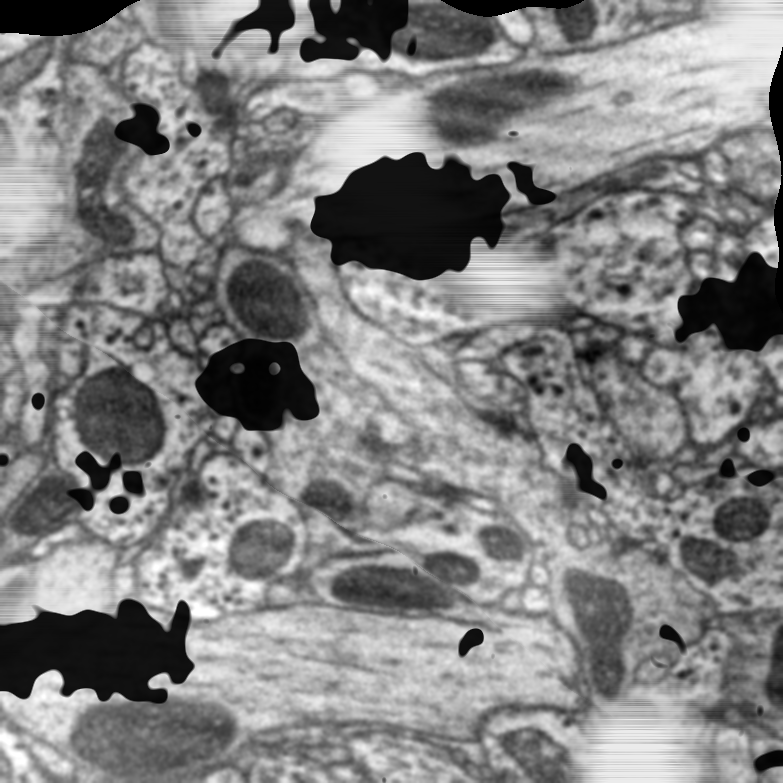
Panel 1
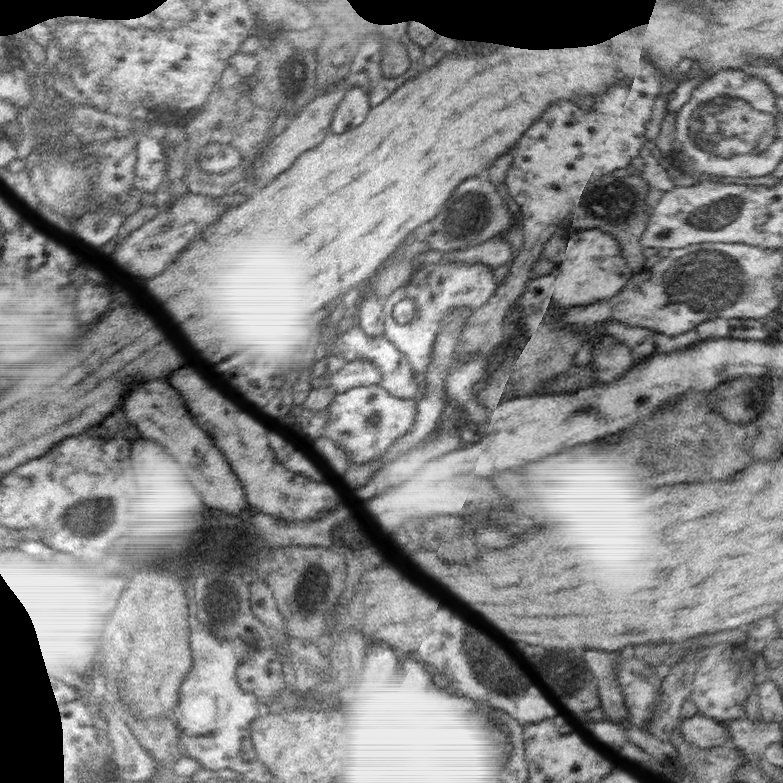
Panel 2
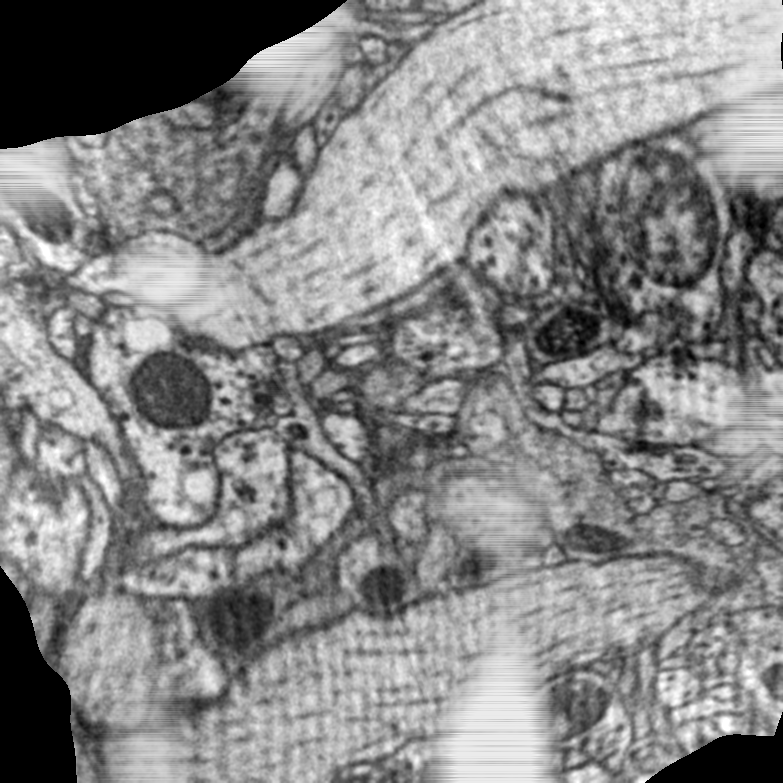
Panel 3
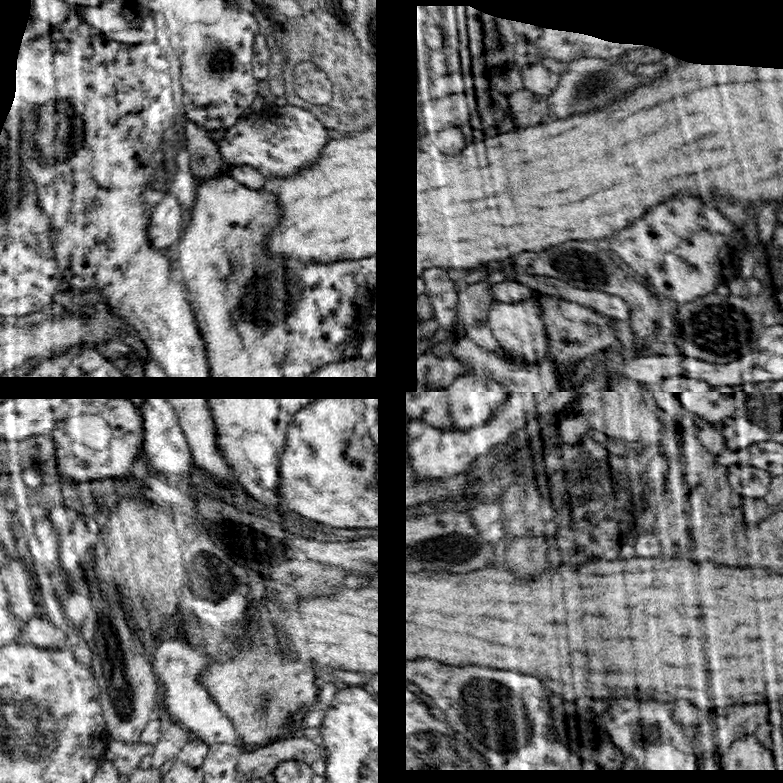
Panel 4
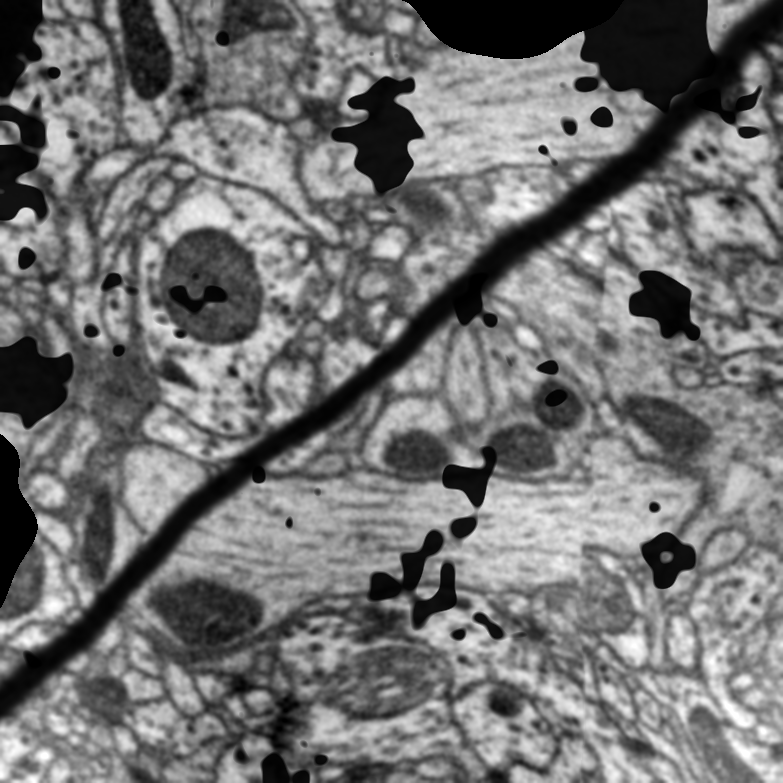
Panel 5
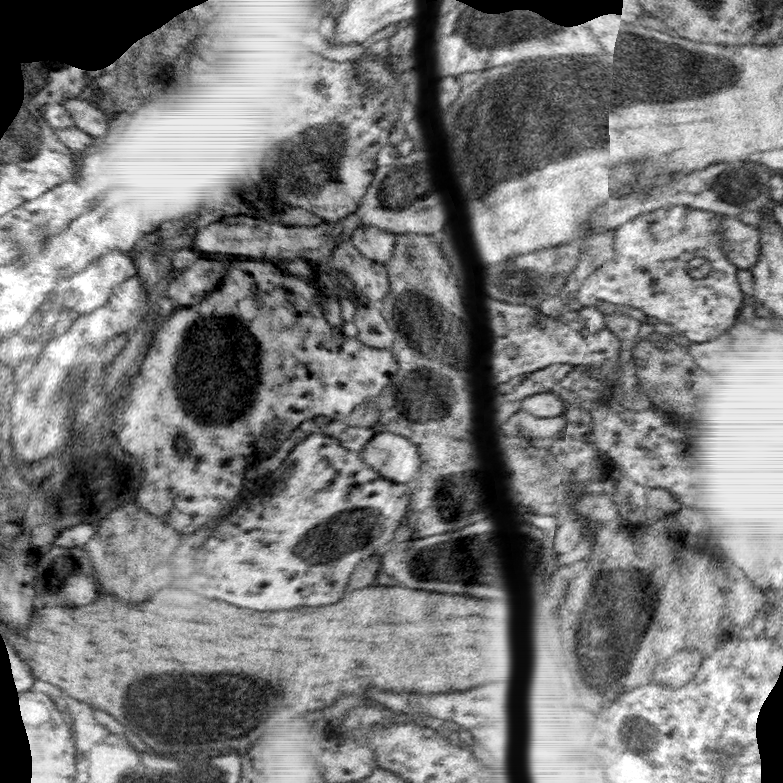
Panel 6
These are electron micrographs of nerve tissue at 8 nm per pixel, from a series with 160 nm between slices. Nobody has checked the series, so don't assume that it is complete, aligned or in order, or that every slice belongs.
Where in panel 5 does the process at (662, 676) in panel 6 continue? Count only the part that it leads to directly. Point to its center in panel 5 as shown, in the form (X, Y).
(724, 548)

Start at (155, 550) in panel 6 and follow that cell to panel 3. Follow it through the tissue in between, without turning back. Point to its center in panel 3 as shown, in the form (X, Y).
(107, 662)

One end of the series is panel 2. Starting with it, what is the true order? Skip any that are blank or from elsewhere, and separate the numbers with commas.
2, 4, 3, 5, 1, 6

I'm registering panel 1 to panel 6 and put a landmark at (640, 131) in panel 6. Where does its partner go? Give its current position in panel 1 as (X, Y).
(544, 146)

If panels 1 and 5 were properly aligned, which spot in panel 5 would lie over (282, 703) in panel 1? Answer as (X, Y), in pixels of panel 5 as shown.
(326, 573)

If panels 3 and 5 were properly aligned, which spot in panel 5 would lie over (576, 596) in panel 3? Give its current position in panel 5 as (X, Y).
(623, 478)

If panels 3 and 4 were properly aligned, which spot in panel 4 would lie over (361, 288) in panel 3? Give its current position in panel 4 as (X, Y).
(499, 234)

